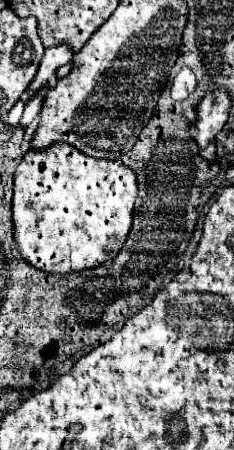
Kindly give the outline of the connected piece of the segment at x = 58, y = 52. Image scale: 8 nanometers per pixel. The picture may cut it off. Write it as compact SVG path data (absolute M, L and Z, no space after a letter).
M67 43L63 45L55 45L55 47L47 47L45 49L45 55L41 59L41 65L39 65L39 71L35 75L35 79L31 81L31 87L29 87L29 95L33 95L35 91L39 91L41 87L45 87L49 83L49 79L55 75L57 67L65 65L65 63L71 63L73 59L73 51L69 49Z

